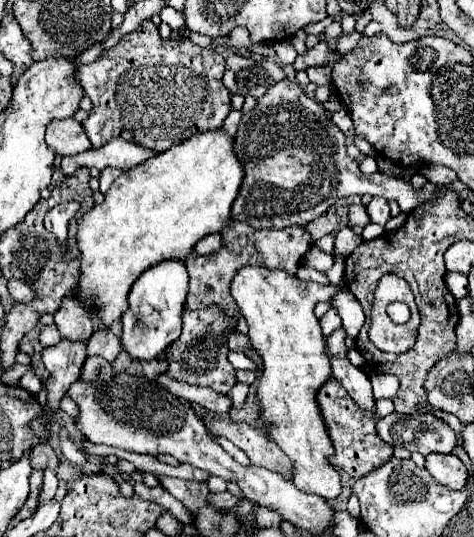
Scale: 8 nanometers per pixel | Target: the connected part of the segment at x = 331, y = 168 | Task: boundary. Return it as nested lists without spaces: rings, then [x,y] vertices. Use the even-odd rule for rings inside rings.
[[[292,80],[274,84],[256,100],[254,114],[242,116],[234,140],[234,154],[244,168],[244,180],[232,204],[232,218],[250,224],[256,230],[296,224],[306,226],[310,220],[322,216],[338,198],[350,194],[372,194],[396,200],[400,210],[408,214],[438,198],[438,192],[442,190],[432,182],[414,188],[402,178],[380,172],[364,176],[358,162],[346,154],[346,136],[338,130],[332,118],[328,122],[324,106],[314,98],[310,100]],[[296,156],[312,156],[312,166],[302,164]]]

